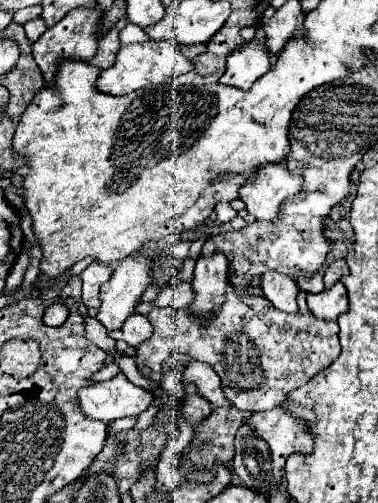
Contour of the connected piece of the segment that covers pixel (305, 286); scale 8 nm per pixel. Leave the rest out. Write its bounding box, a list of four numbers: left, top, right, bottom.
[299,274,324,294]

